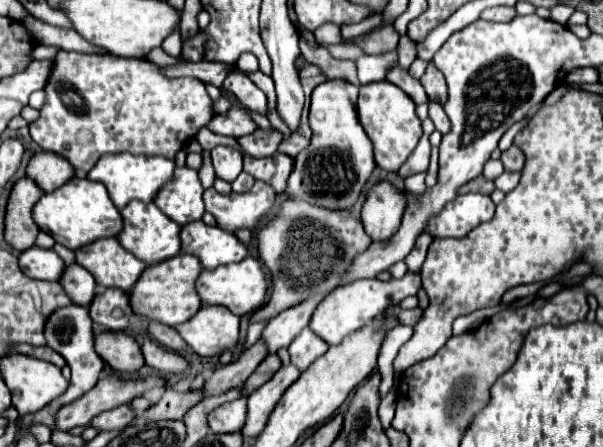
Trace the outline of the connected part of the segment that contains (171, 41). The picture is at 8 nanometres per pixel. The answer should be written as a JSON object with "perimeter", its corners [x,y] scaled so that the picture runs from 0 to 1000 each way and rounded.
{"perimeter":[[[292,67],[285,81],[279,81],[269,98],[269,112],[282,125],[295,125],[302,116],[302,89],[299,89],[299,72]]]}

